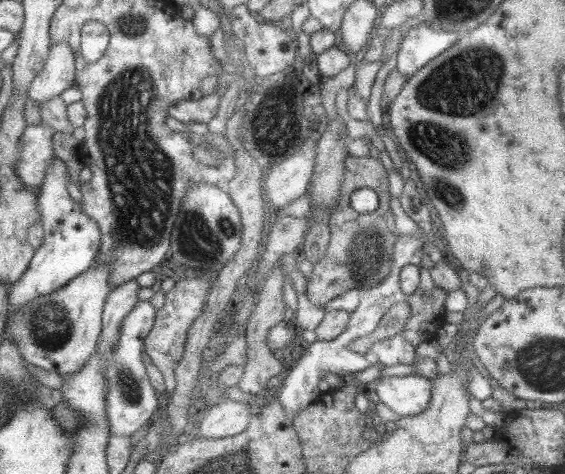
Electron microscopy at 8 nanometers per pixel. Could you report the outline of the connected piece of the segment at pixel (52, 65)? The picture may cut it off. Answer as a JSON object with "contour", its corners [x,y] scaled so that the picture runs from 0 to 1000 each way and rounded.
{"contour":[[[112,84],[92,95],[90,122],[57,173],[53,209],[69,222],[127,192],[136,177],[138,124],[133,101]]]}

